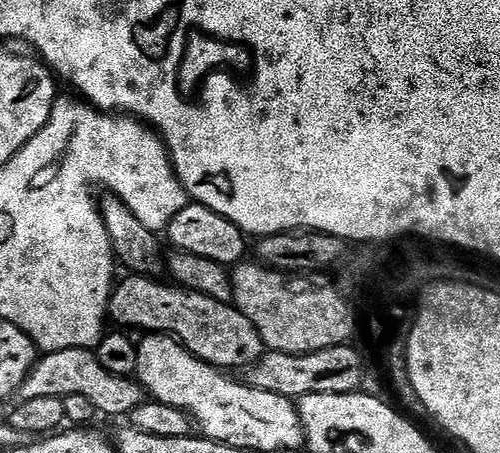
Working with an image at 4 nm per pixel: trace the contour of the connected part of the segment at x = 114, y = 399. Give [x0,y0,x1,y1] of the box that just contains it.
[17,348,145,417]

